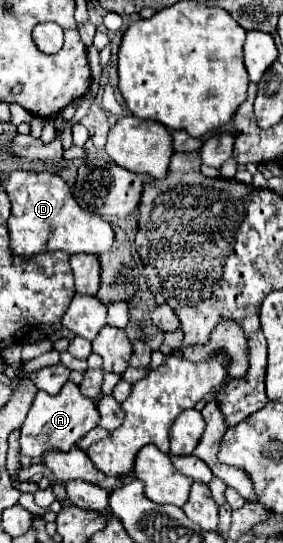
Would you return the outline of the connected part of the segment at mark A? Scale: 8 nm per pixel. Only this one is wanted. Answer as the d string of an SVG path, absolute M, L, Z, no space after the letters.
M68 380L56 396L42 392L36 394L32 410L28 412L28 418L22 424L20 452L30 458L36 458L42 456L44 450L48 448L70 450L80 438L84 438L92 428L96 428L98 422L100 422L100 412L96 410L96 404L90 398L82 396L80 388Z

